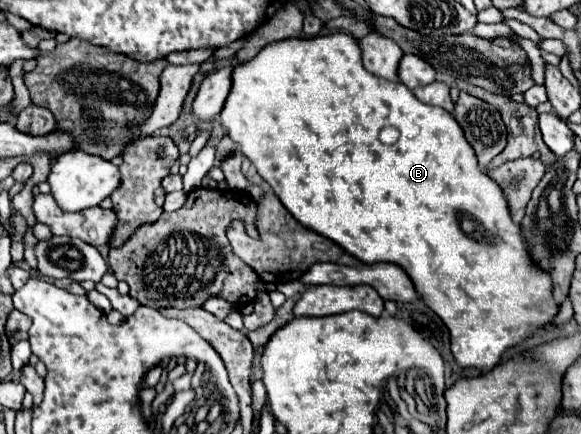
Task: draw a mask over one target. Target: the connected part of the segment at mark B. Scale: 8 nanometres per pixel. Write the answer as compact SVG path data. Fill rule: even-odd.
M329 33L317 39L283 39L283 41L275 41L263 47L257 57L233 69L233 89L227 97L227 103L219 119L227 135L235 141L237 149L257 167L257 173L271 185L271 189L281 199L281 203L289 209L289 213L303 227L309 227L311 231L317 231L319 235L325 235L327 239L333 239L337 245L349 251L349 255L353 255L355 259L363 263L381 263L381 261L387 263L389 261L389 263L399 265L409 275L409 279L415 285L415 291L425 301L425 305L433 309L441 317L441 321L447 325L449 335L451 335L451 353L455 361L459 363L459 367L463 369L473 367L481 375L491 371L509 347L527 339L531 331L537 331L553 323L555 315L559 313L559 303L551 295L549 273L537 267L537 263L529 255L529 241L523 237L521 225L511 219L511 211L509 211L509 205L507 205L507 199L501 187L487 173L479 169L475 151L467 143L453 115L441 107L429 107L421 103L403 83L387 81L387 79L381 79L365 71L361 63L361 49L357 47L357 41L349 37L347 33ZM387 125L393 125L401 131L399 141L393 145L383 145L379 141L379 131Z

